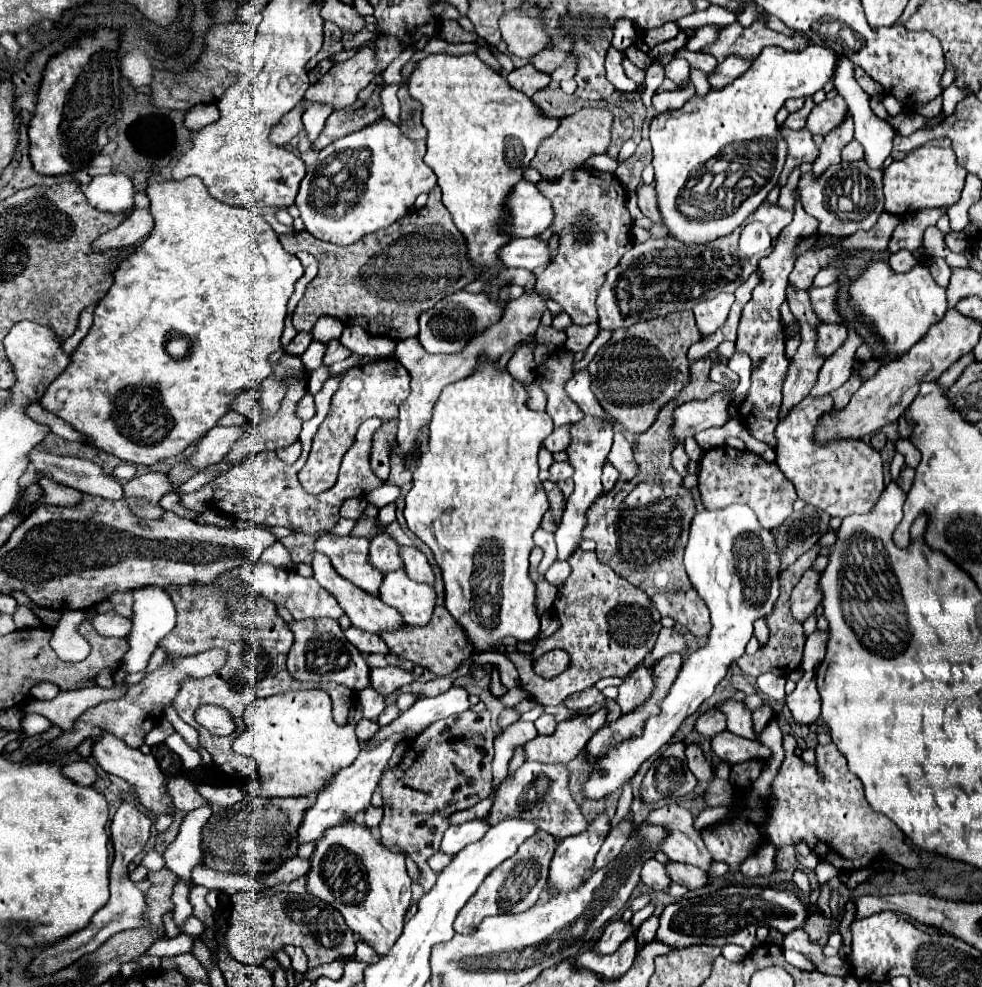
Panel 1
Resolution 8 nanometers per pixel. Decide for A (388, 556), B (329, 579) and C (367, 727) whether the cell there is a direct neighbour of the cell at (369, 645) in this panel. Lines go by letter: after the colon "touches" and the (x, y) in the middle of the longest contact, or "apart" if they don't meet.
A: apart
B: touches (365, 630)
C: apart

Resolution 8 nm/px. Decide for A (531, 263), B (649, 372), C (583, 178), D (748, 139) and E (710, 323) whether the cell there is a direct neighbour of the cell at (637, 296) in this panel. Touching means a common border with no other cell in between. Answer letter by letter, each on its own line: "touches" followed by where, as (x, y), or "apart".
A: apart
B: touches (652, 319)
C: touches (610, 269)
D: touches (690, 243)
E: touches (713, 298)

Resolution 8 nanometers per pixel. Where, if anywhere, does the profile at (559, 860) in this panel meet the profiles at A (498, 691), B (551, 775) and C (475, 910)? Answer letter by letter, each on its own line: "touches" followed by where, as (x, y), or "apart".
A: apart
B: touches (575, 833)
C: touches (548, 867)

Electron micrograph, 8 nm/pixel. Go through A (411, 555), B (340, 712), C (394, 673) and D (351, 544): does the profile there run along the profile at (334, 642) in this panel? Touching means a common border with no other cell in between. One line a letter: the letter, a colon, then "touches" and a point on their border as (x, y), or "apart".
A: apart
B: touches (343, 684)
C: touches (369, 676)
D: apart

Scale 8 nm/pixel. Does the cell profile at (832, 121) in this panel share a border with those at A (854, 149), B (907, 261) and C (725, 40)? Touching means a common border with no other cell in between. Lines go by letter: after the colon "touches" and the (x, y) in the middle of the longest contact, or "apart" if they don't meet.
A: apart
B: apart
C: apart

